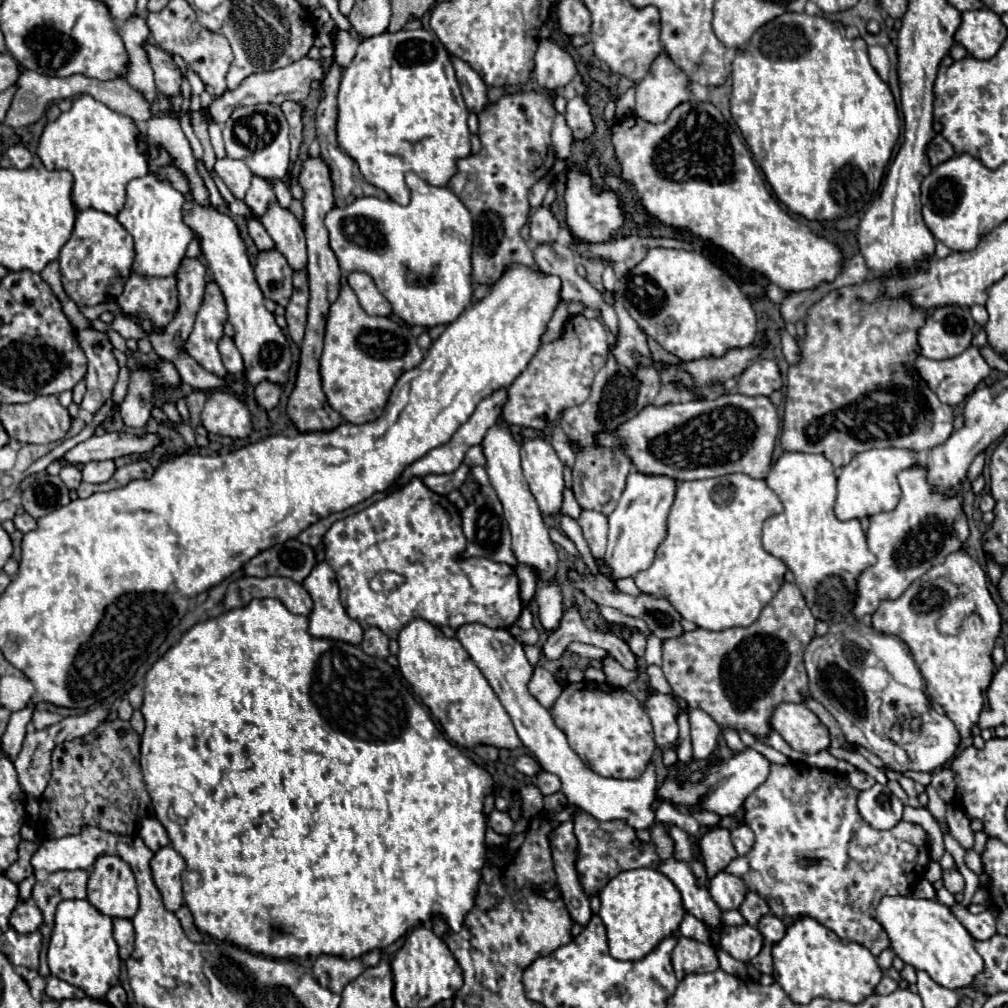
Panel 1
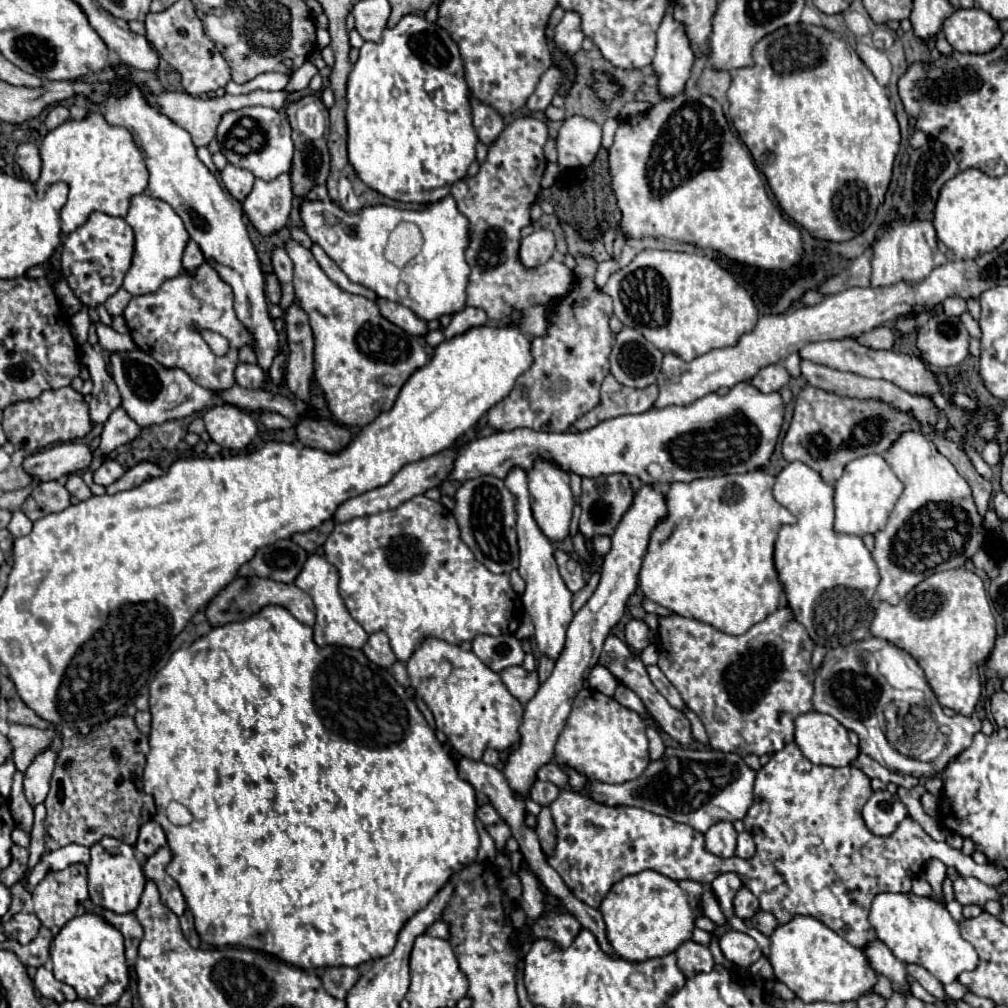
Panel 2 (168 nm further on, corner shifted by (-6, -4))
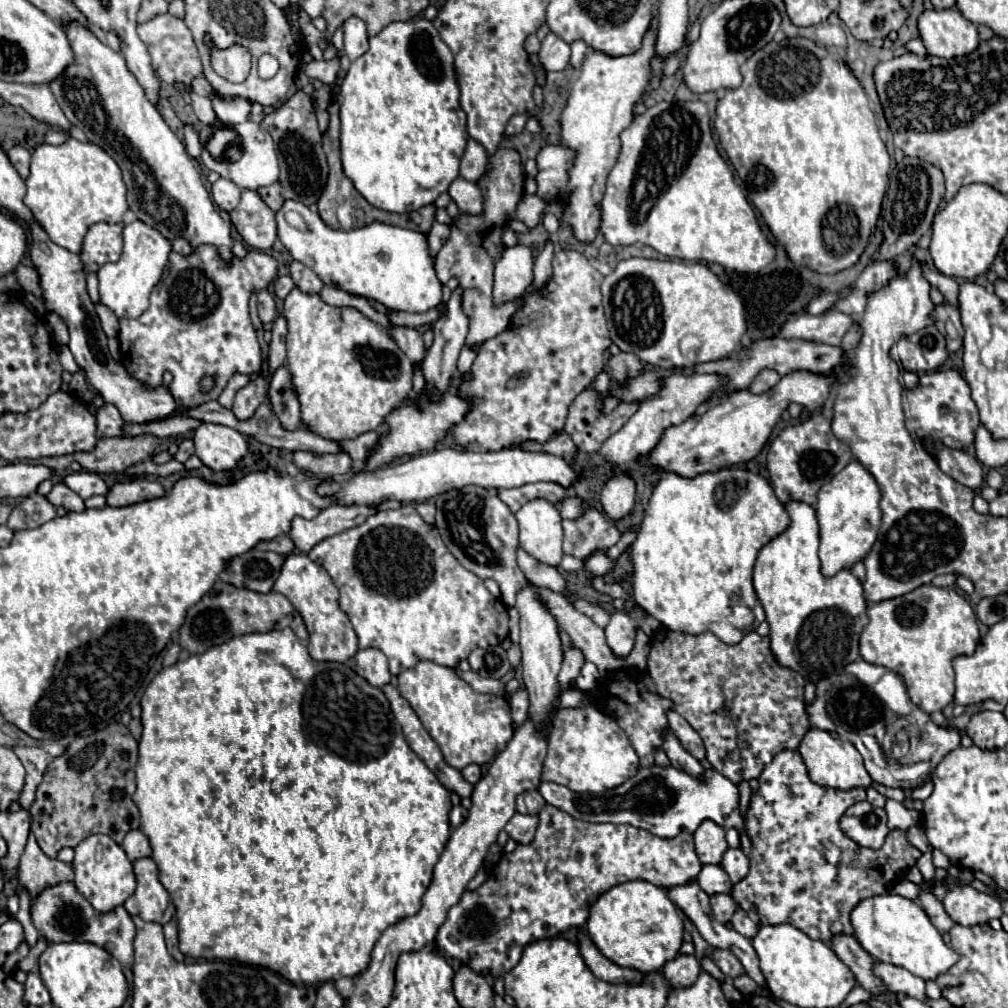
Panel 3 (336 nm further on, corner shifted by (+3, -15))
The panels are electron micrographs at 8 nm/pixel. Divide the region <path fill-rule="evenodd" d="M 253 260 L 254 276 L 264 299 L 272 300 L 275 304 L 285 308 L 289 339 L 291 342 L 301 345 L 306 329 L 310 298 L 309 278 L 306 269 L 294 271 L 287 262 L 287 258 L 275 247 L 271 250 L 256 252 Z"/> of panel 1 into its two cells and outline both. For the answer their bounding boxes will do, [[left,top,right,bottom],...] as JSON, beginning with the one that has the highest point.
[[253,247,294,308],[285,269,310,345]]

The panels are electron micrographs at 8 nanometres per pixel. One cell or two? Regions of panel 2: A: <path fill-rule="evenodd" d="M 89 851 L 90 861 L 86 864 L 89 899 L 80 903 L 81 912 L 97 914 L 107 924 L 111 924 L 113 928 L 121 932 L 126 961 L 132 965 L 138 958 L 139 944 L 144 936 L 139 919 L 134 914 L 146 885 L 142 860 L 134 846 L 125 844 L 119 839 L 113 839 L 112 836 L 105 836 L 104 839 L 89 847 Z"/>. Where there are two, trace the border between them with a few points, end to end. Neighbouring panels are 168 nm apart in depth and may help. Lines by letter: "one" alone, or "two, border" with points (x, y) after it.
A: two, border (89, 899), (110, 911), (117, 913), (131, 911), (133, 913)

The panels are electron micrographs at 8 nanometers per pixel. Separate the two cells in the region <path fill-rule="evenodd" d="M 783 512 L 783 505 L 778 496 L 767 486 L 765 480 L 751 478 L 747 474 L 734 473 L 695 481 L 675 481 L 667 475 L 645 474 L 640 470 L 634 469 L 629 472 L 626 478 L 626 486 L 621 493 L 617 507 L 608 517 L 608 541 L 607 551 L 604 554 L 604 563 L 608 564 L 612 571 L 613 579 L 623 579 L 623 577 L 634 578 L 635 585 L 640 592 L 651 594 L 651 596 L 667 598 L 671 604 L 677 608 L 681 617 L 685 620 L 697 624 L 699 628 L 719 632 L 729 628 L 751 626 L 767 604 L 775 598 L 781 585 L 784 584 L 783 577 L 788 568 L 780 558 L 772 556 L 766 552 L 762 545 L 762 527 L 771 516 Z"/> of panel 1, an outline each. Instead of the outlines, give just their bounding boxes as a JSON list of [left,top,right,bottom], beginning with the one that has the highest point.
[[604,469,677,579],[634,473,788,632]]

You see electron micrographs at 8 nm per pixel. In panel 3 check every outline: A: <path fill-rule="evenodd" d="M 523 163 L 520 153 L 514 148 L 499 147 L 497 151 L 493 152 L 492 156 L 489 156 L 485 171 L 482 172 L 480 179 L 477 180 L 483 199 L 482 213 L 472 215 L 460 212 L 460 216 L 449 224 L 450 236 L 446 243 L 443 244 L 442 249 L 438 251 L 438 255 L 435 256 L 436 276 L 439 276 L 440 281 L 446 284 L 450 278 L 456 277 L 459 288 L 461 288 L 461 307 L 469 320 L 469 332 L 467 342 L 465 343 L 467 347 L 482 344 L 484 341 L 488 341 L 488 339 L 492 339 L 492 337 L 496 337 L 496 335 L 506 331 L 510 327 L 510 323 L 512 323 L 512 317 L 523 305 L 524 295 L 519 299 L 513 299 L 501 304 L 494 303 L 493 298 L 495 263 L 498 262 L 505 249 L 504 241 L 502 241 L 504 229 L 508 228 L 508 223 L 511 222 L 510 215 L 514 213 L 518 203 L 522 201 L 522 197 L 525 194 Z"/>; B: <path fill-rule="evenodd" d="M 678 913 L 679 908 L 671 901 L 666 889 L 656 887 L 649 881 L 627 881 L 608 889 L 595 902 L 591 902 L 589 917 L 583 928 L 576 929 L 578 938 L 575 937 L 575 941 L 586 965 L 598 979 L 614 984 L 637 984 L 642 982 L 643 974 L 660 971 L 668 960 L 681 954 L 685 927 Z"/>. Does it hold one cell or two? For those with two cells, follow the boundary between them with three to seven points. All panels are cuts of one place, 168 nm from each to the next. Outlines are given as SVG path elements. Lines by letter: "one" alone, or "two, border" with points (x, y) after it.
A: one
B: two, border (584, 926), (589, 938), (605, 956), (620, 966), (634, 968), (642, 974)

